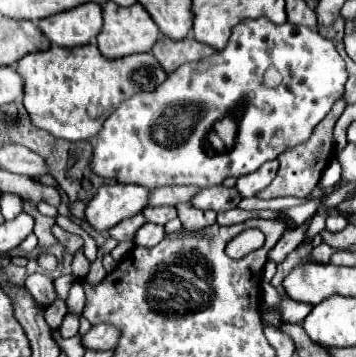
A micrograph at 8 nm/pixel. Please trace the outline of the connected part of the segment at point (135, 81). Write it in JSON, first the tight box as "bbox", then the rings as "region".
{"bbox":[17,44,167,140],"region":[[[85,44],[77,48],[51,46],[45,52],[33,52],[17,62],[17,72],[23,78],[23,104],[31,122],[63,140],[91,140],[101,132],[101,124],[113,114],[113,108],[135,92],[157,88],[167,74],[149,54],[129,54],[117,60],[105,60],[97,46]]]}

